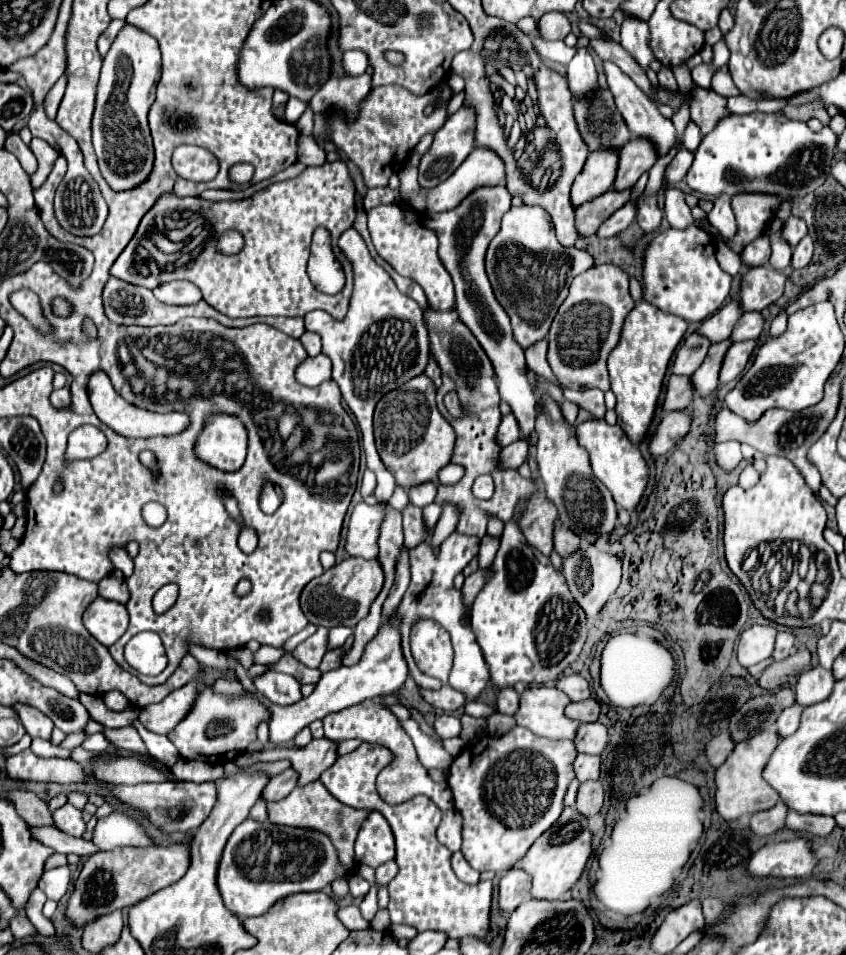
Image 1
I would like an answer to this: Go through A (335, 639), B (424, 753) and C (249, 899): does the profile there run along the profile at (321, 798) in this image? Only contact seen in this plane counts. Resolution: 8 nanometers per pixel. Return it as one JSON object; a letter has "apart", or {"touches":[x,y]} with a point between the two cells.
{"A":"apart","B":"apart","C":{"touches":[319,831]}}

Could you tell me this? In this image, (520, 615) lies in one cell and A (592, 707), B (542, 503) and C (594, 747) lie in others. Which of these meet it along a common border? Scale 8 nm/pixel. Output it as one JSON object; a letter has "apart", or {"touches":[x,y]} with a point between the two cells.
{"A":"apart","B":{"touches":[530,543]},"C":"apart"}

